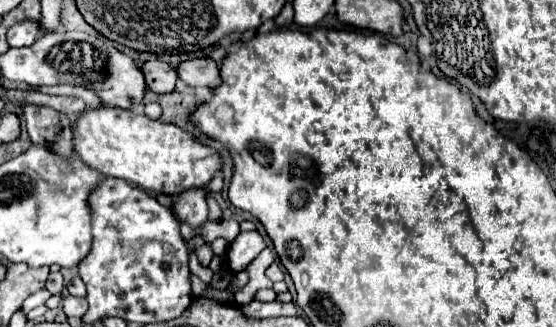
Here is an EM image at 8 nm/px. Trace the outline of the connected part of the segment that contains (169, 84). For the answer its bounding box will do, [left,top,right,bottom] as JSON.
[141,60,179,94]

